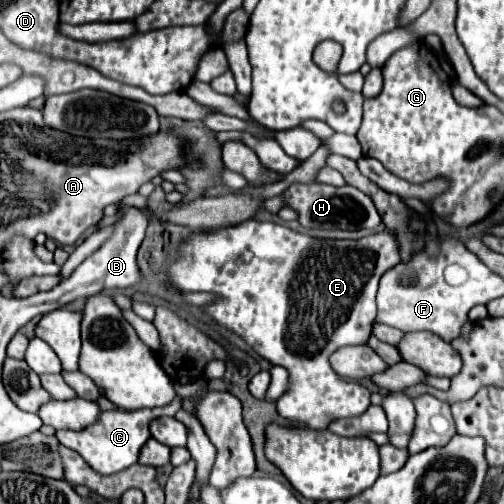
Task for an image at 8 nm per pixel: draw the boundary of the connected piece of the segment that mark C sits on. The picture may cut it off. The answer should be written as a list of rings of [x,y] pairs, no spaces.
[[[176,396],[171,404],[167,404],[163,408],[155,408],[155,410],[133,410],[133,412],[113,410],[113,412],[101,412],[97,424],[87,426],[85,430],[79,430],[79,432],[59,430],[57,432],[57,440],[63,446],[67,446],[67,448],[77,450],[95,472],[99,472],[103,476],[111,476],[111,474],[117,474],[117,472],[137,464],[141,446],[151,438],[149,424],[151,424],[153,418],[159,418],[159,416],[165,416],[165,414],[176,414],[180,409],[181,398]]]

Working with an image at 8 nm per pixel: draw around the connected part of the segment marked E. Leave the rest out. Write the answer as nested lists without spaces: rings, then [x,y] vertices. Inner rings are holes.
[[[247,220],[213,232],[189,234],[175,248],[175,258],[165,272],[183,292],[217,294],[219,300],[201,310],[223,328],[241,336],[261,358],[289,372],[289,388],[275,402],[281,418],[305,424],[311,430],[325,430],[333,420],[361,416],[369,408],[369,390],[333,372],[329,356],[343,346],[367,344],[377,314],[375,294],[379,280],[399,262],[397,240],[387,230],[365,236],[363,240],[323,240],[295,232],[283,224]]]

